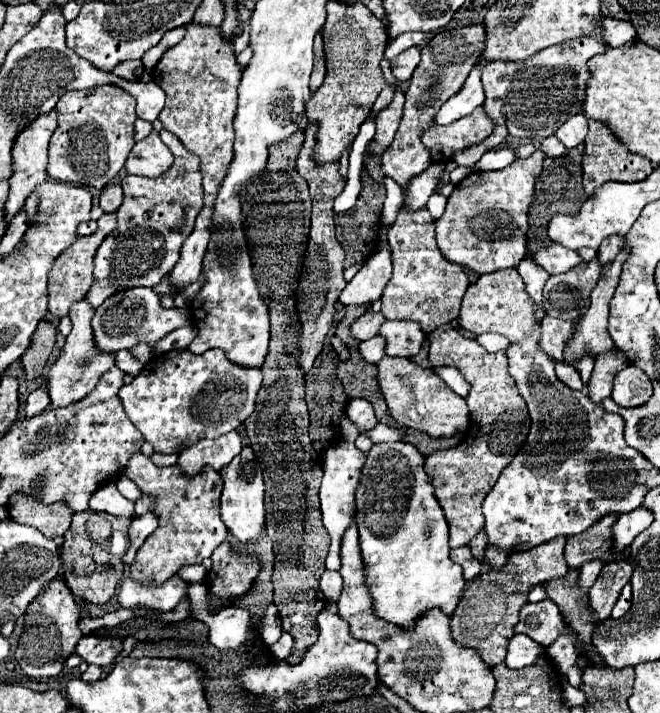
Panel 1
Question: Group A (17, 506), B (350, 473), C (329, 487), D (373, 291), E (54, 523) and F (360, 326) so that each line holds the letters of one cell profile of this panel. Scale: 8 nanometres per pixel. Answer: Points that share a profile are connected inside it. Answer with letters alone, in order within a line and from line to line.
A E
B C
D
F

